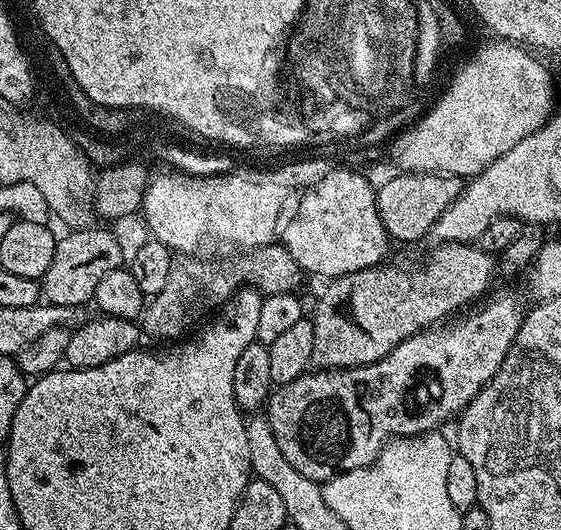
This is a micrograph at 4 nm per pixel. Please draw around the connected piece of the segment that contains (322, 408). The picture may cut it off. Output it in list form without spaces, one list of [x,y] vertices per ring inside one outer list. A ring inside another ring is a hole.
[[[497,293],[486,305],[480,305],[461,315],[466,317],[458,316],[448,323],[416,333],[375,363],[354,369],[309,371],[304,377],[274,388],[267,402],[267,416],[271,431],[275,431],[279,451],[283,451],[287,463],[291,463],[299,475],[324,483],[338,473],[370,465],[381,454],[381,448],[388,440],[432,433],[440,430],[441,424],[452,413],[453,416],[460,415],[471,399],[475,399],[482,387],[500,371],[521,326],[521,318],[527,312],[526,306],[521,306],[520,299],[513,293]]]

